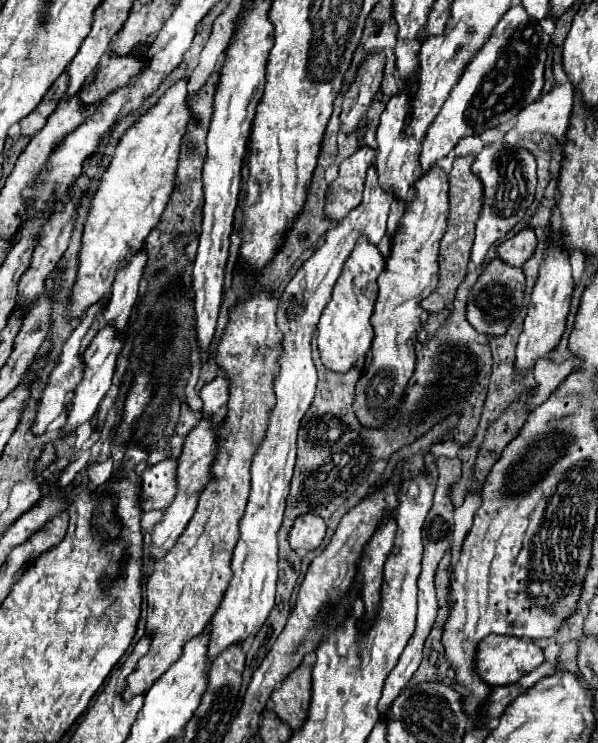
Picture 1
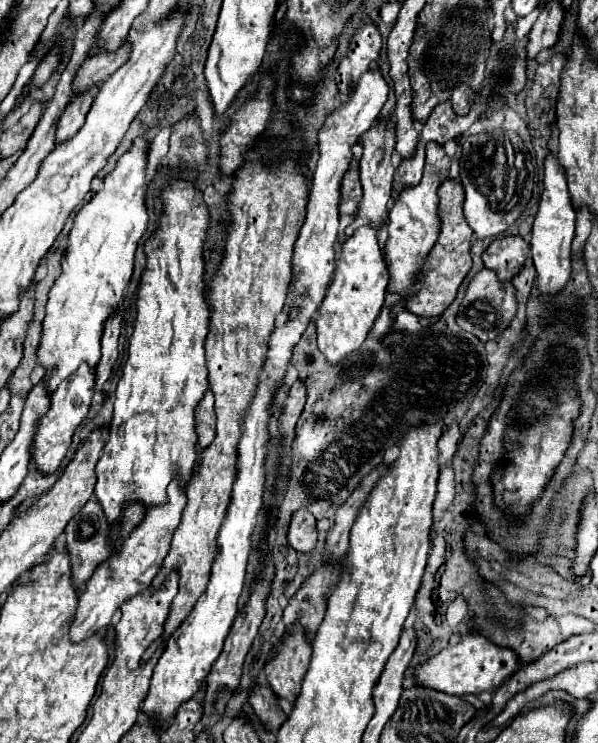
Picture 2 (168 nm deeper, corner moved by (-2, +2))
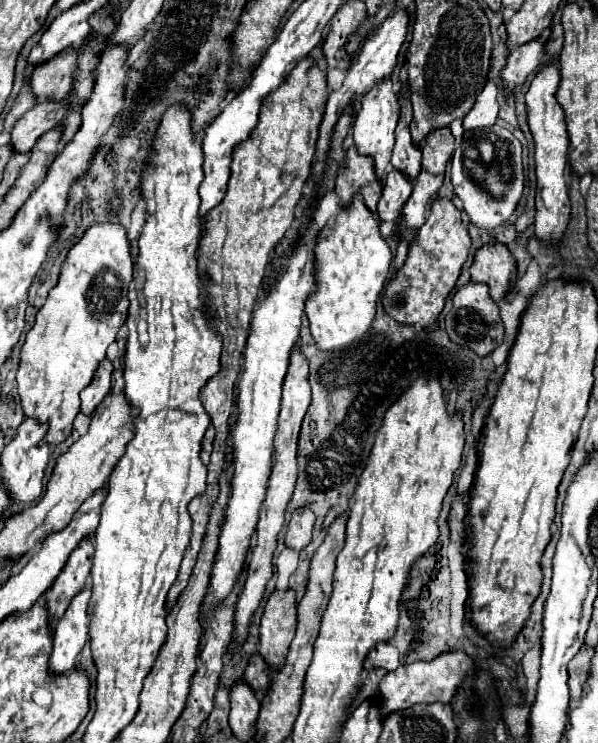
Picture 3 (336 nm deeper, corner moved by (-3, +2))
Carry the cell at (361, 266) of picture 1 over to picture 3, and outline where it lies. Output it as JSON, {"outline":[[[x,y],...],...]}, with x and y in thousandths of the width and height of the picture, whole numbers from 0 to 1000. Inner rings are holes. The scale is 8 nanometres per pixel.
{"outline":[[[594,264],[547,304],[533,312],[527,331],[527,393],[513,398],[510,423],[517,428],[520,452],[533,471],[584,466],[604,455],[624,433],[630,398],[640,390],[654,358],[654,336],[634,315],[634,299],[607,275],[607,264]]]}

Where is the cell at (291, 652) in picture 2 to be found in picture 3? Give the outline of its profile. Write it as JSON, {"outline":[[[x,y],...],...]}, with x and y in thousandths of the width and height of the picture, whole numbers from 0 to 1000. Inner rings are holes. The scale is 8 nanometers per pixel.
{"outline":[[[483,791],[477,797],[460,794],[443,813],[436,845],[433,845],[433,869],[446,894],[460,902],[473,896],[483,867],[493,856],[497,843],[497,813],[493,797]]]}

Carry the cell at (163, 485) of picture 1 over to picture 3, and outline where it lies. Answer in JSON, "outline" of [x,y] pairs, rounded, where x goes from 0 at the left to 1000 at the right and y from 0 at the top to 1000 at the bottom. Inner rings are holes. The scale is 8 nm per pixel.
{"outline":[[[145,724],[115,748],[105,770],[95,775],[92,786],[79,794],[75,813],[79,813],[79,829],[82,829],[82,845],[85,848],[92,845],[92,834],[99,834],[109,826],[122,802],[132,799],[135,791],[142,789],[142,781],[152,770],[152,743],[156,743],[156,732]]]}

